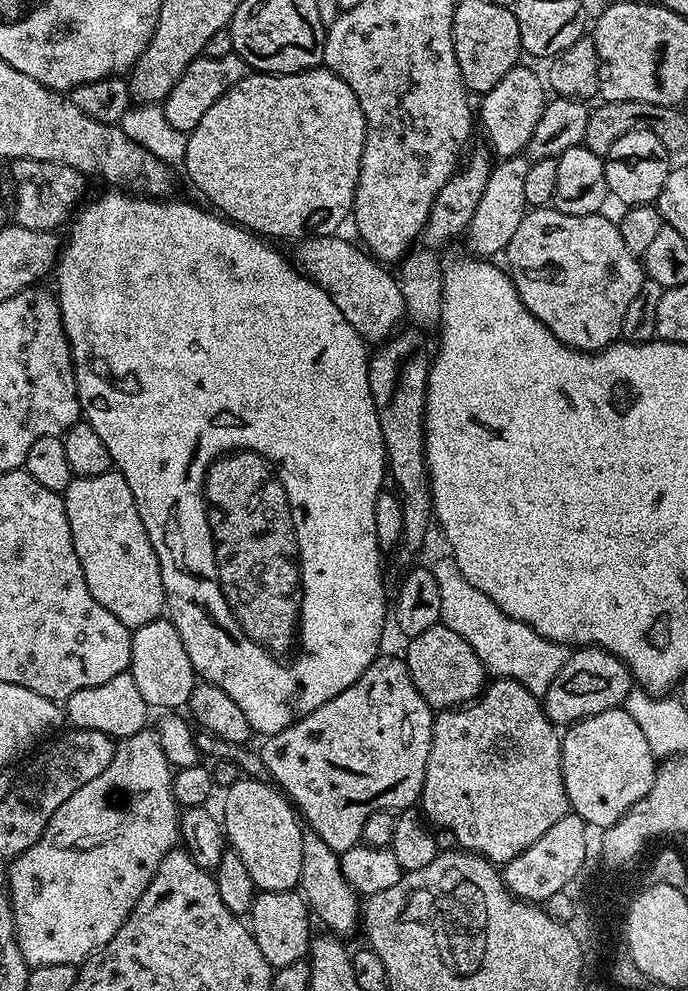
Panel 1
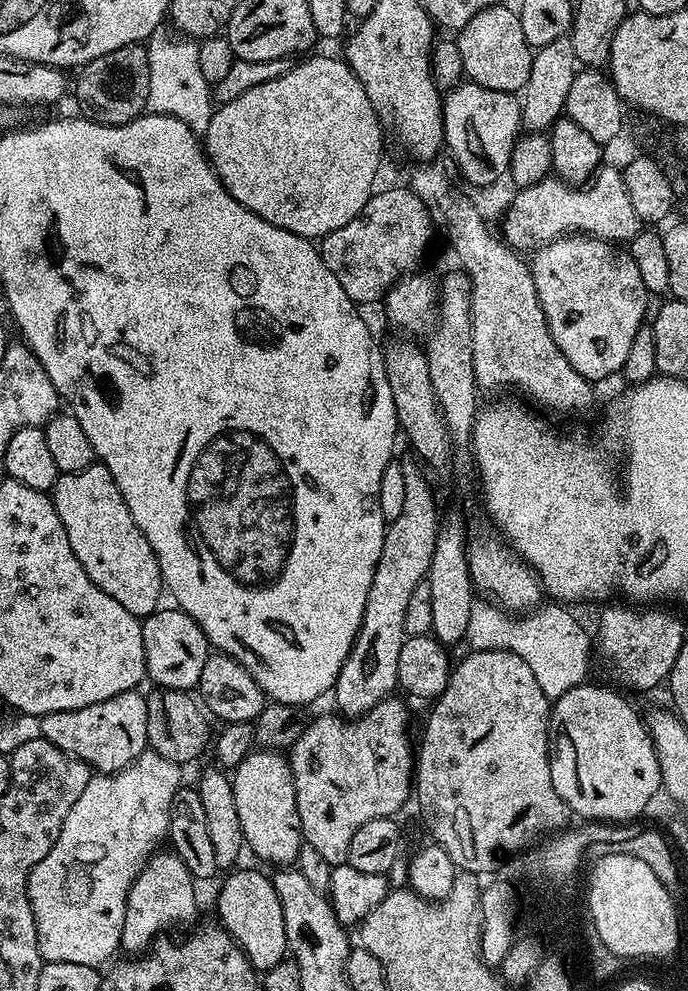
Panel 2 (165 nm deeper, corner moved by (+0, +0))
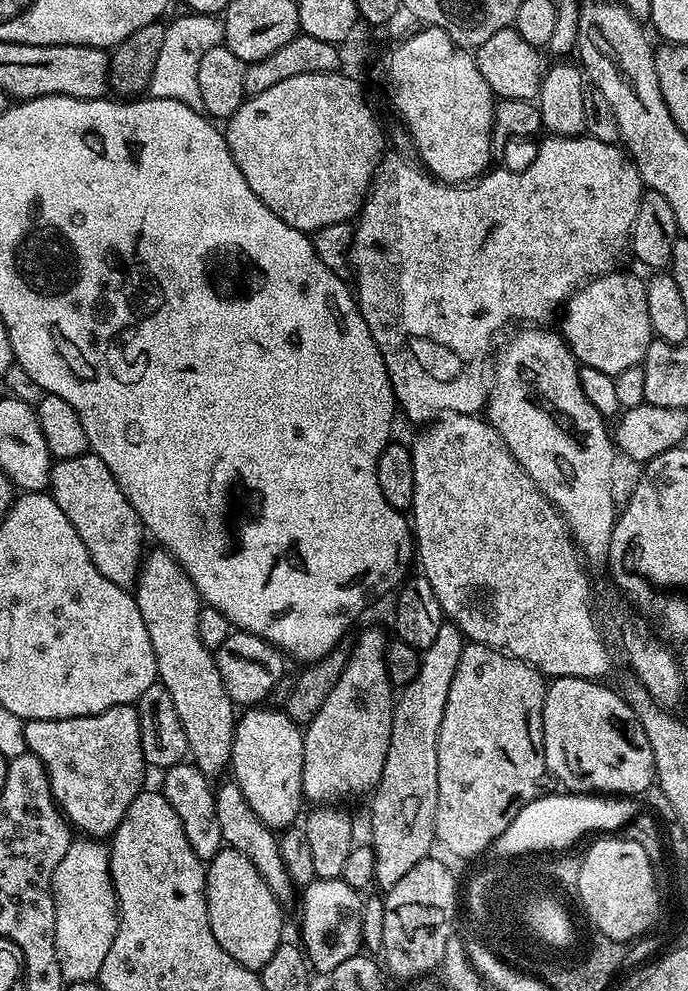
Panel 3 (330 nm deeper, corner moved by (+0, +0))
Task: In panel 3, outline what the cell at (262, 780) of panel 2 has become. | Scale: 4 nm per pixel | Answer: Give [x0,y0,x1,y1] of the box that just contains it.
[231,706,305,830]

